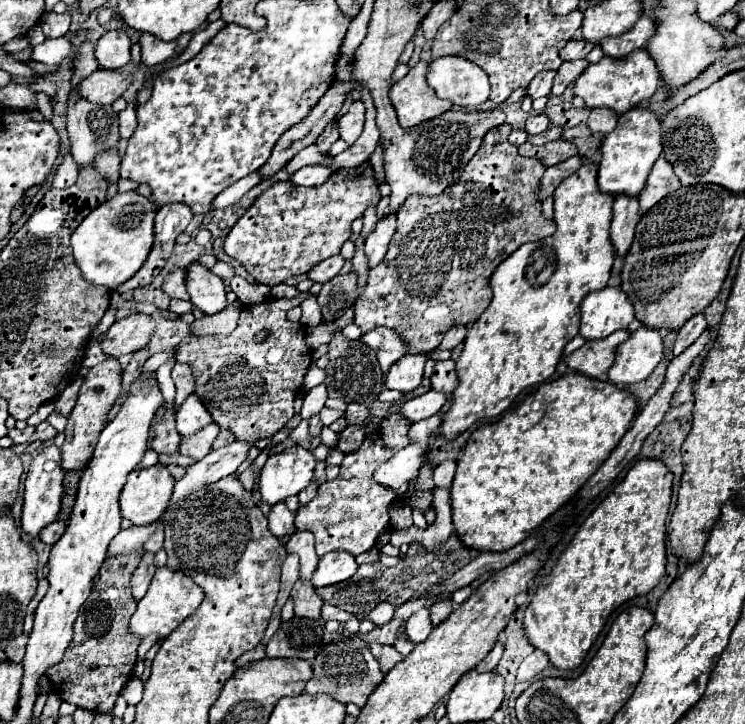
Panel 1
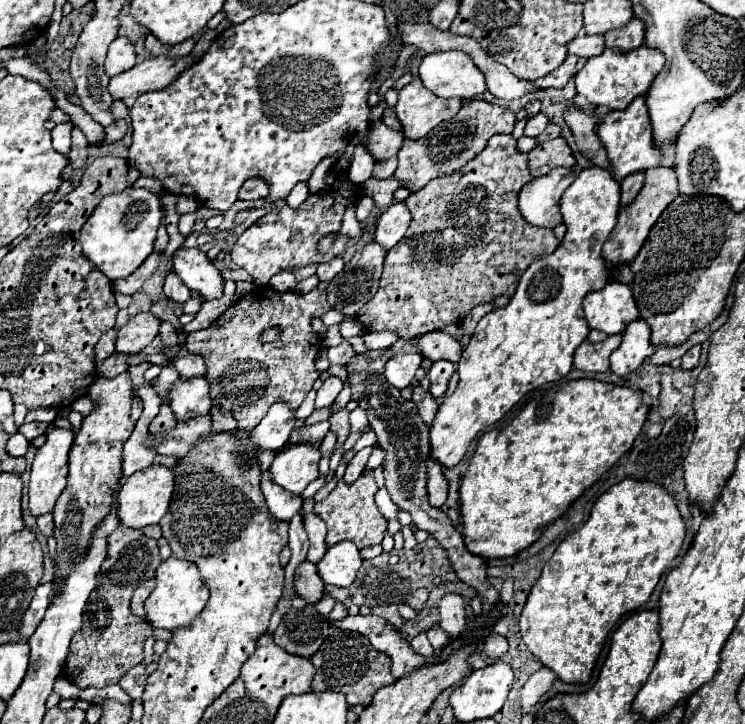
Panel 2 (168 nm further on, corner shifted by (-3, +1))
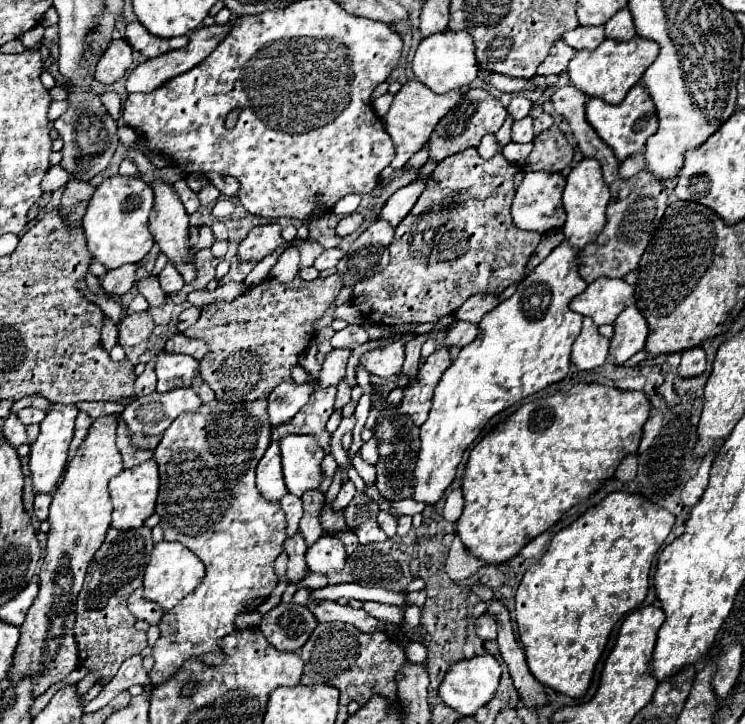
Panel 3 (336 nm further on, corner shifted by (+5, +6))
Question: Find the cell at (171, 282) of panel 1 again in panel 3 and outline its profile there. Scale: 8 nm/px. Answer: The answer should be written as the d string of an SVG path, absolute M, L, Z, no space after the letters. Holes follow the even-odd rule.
M167 263L165 265L165 269L161 271L161 275L159 275L159 283L161 283L161 289L165 291L165 293L175 293L175 291L179 291L183 285L185 285L185 281L183 281L183 277L179 275L179 271L171 265L171 263Z

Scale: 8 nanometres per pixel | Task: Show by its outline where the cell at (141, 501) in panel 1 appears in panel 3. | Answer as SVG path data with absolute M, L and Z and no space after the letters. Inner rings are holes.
M153 459L131 467L131 469L123 469L117 477L113 477L109 481L109 495L113 501L113 529L135 529L141 527L153 513L155 513L155 501L157 501L157 491L159 491L159 473L157 473L157 465Z

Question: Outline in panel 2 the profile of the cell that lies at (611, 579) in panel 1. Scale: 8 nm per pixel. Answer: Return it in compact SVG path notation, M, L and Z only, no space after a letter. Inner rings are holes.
M625 478L617 484L613 484L605 494L599 496L599 500L593 504L593 510L591 510L591 516L589 520L579 528L579 530L573 530L567 534L567 538L557 546L553 558L545 564L543 572L541 572L541 578L537 580L537 584L533 586L529 598L527 598L527 604L521 612L521 618L519 618L519 628L521 628L521 638L523 642L527 644L527 648L535 654L535 658L545 664L547 668L551 668L563 682L587 682L589 676L591 676L591 670L595 666L595 660L603 648L603 642L605 638L609 636L609 632L613 630L613 626L619 622L619 618L639 606L643 606L651 592L655 590L661 574L675 562L679 550L681 550L681 544L683 544L683 538L685 538L685 524L681 520L681 514L677 510L677 504L673 500L673 496L661 486L661 484L655 484L655 482L649 482L649 480L635 480L635 478Z

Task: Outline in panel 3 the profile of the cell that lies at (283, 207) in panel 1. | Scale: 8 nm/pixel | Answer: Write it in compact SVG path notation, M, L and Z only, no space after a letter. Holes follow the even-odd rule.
M261 225L255 227L241 243L239 243L239 259L241 261L261 261L277 247L283 245L279 225Z

